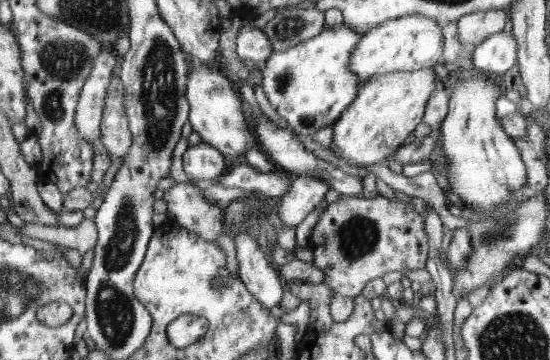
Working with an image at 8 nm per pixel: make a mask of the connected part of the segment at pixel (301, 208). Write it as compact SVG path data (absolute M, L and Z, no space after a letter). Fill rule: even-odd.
M299 174L292 178L287 195L284 195L276 212L284 227L296 228L316 206L324 203L327 184L315 176Z

